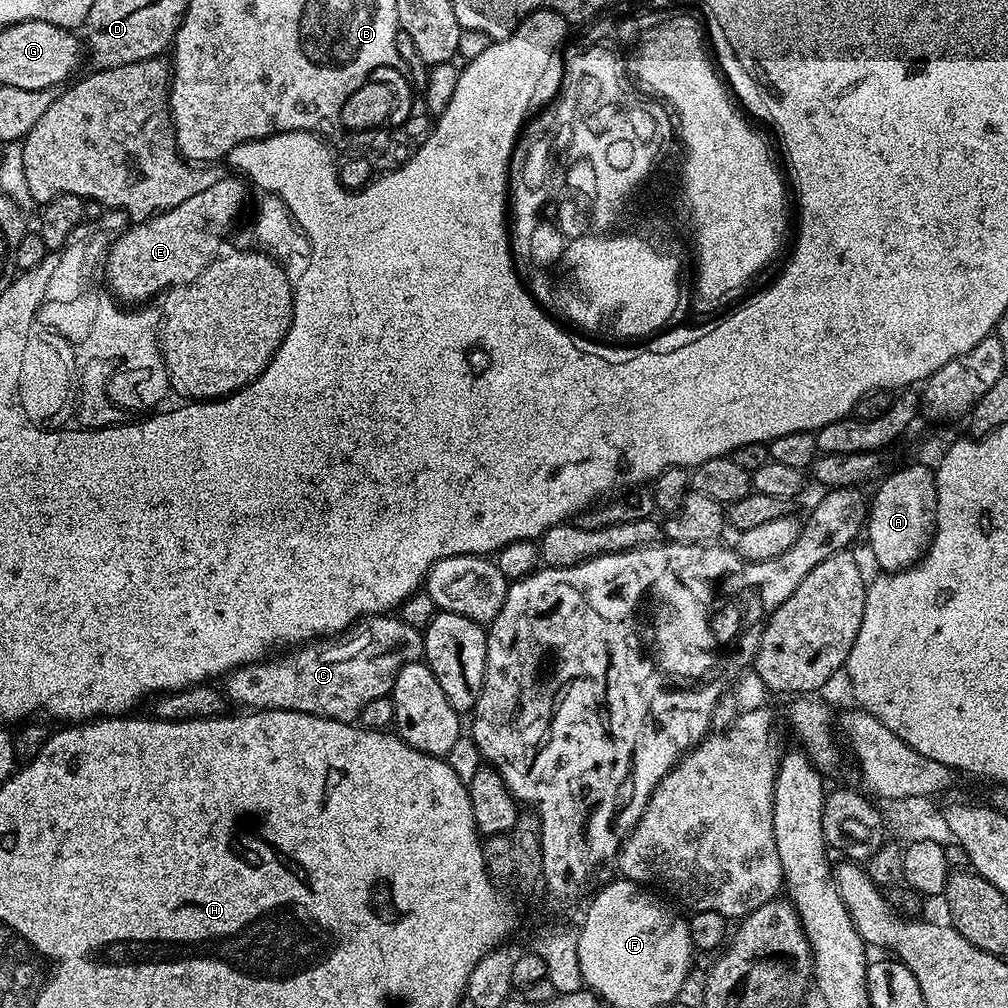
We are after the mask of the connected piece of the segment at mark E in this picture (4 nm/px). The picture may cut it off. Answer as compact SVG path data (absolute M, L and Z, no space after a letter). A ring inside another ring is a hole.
M225 175L224 179L214 182L210 190L202 190L202 194L194 194L194 198L186 198L182 206L174 206L170 210L160 212L156 216L149 216L148 219L125 228L107 249L106 263L102 268L107 287L117 301L128 306L143 305L151 301L148 299L158 295L160 291L163 293L173 286L183 285L192 279L197 270L212 263L214 257L221 251L220 239L231 230L232 223L239 218L240 211L244 208L244 199L247 198L248 192L244 189L243 183L245 184L245 181L235 175Z

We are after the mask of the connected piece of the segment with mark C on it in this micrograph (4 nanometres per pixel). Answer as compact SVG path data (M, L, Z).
M381 614L366 616L356 621L347 632L327 642L309 642L285 652L288 652L285 656L273 655L271 658L246 664L229 672L222 684L229 701L233 705L245 704L245 709L248 710L305 712L311 716L325 716L331 720L352 722L359 717L366 702L374 702L374 698L382 698L391 693L398 678L398 670L404 664L415 664L423 657L424 637L421 629L406 626L406 622L402 622L399 615Z

